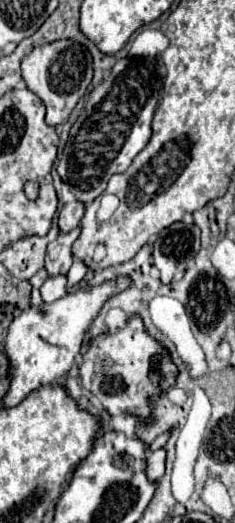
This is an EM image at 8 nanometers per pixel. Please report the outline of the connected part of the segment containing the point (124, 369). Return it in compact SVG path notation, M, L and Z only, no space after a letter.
M131 317L127 325L115 333L105 333L93 339L83 359L81 383L99 399L109 415L129 411L143 417L143 413L147 413L147 397L151 397L151 393L159 393L159 389L171 387L177 377L177 367L169 353L145 331L139 317Z

